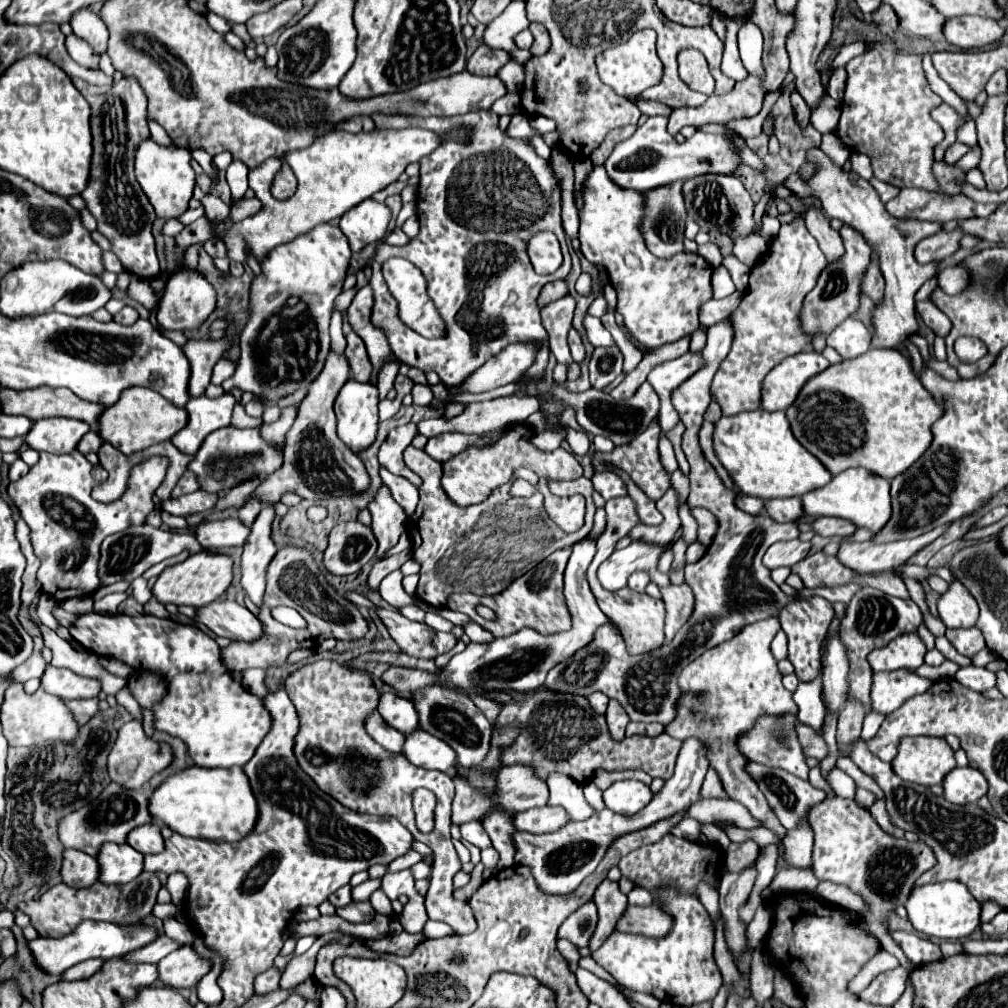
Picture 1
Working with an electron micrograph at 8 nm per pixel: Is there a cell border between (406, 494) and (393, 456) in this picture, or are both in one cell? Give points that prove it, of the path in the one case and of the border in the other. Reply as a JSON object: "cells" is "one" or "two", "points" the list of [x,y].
{"cells":"two","points":[[380,464],[385,466],[391,474],[406,478],[418,489]]}

